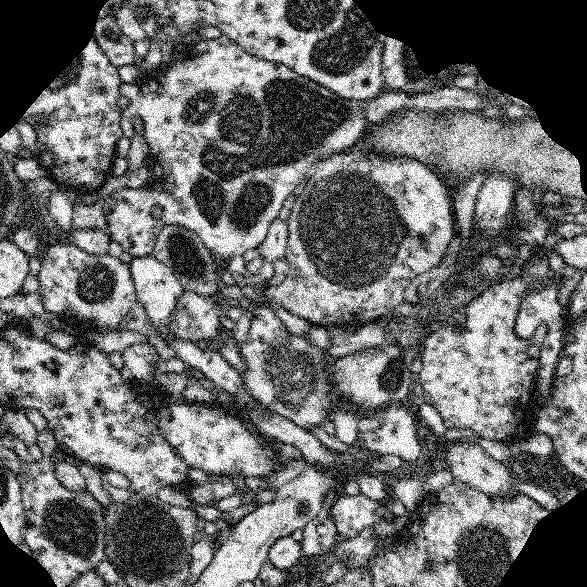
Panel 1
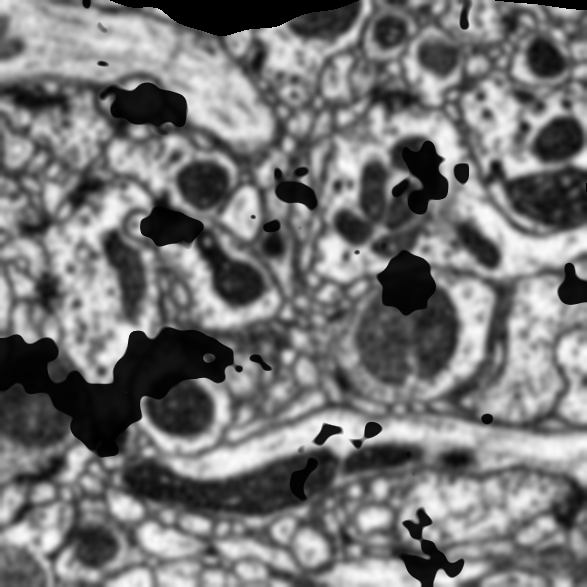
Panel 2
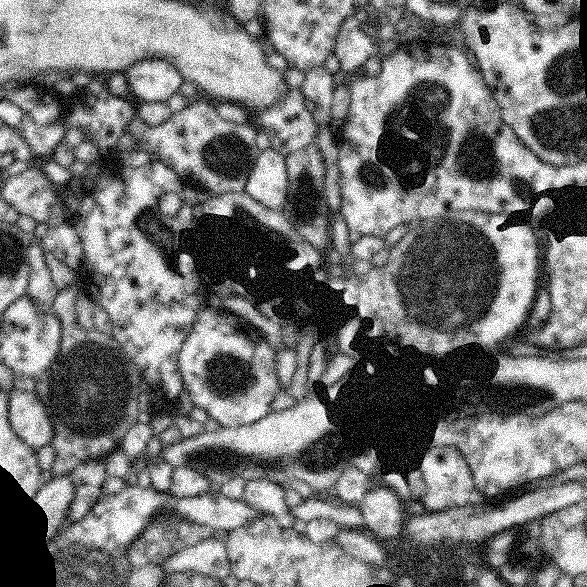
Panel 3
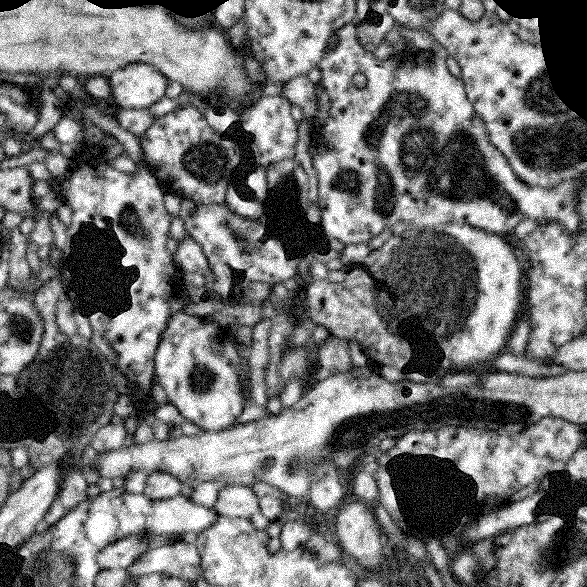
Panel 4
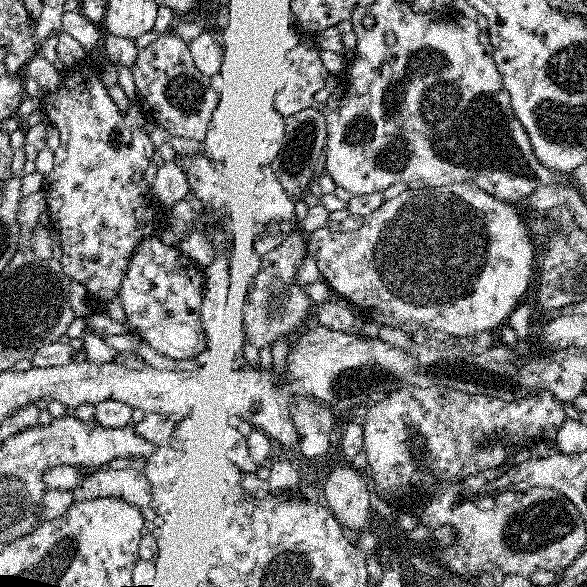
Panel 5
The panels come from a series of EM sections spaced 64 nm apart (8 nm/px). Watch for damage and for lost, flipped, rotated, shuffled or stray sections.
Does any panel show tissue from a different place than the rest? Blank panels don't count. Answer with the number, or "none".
none

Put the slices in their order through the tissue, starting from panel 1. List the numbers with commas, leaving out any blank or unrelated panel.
1, 5, 4, 3, 2

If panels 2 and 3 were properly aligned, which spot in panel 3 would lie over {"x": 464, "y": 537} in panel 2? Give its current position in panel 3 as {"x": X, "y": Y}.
{"x": 531, "y": 473}

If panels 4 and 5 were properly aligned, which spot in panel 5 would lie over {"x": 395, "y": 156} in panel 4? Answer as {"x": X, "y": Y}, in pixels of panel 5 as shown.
{"x": 416, "y": 114}

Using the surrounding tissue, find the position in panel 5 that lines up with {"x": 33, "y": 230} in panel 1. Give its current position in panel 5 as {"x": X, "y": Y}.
{"x": 175, "y": 11}

